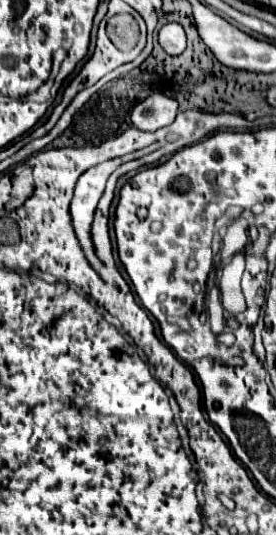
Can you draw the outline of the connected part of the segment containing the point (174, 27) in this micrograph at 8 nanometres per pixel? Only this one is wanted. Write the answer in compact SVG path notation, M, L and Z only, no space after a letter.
M167 23L159 31L159 45L169 55L179 55L185 49L185 29L179 23Z

